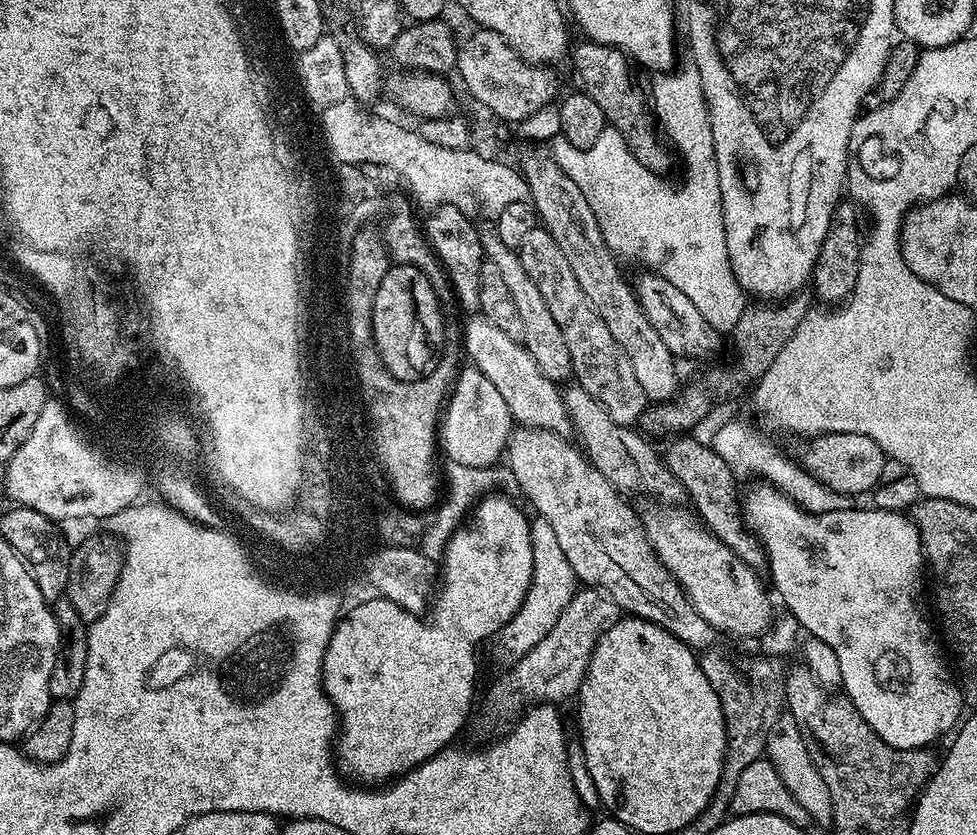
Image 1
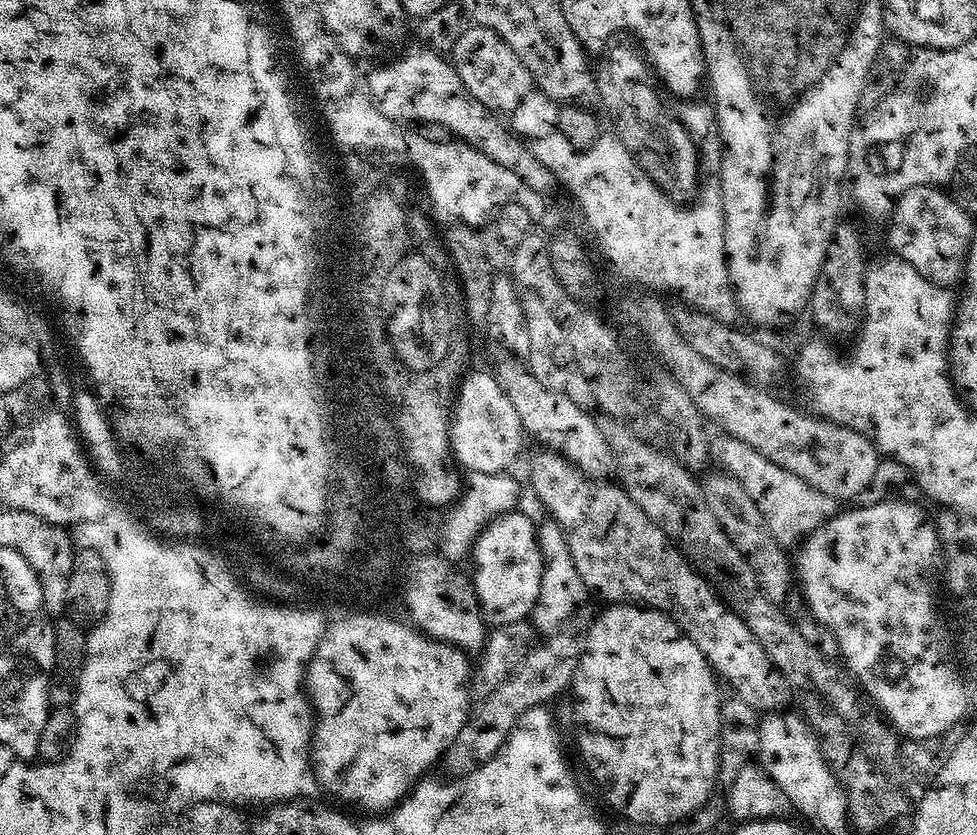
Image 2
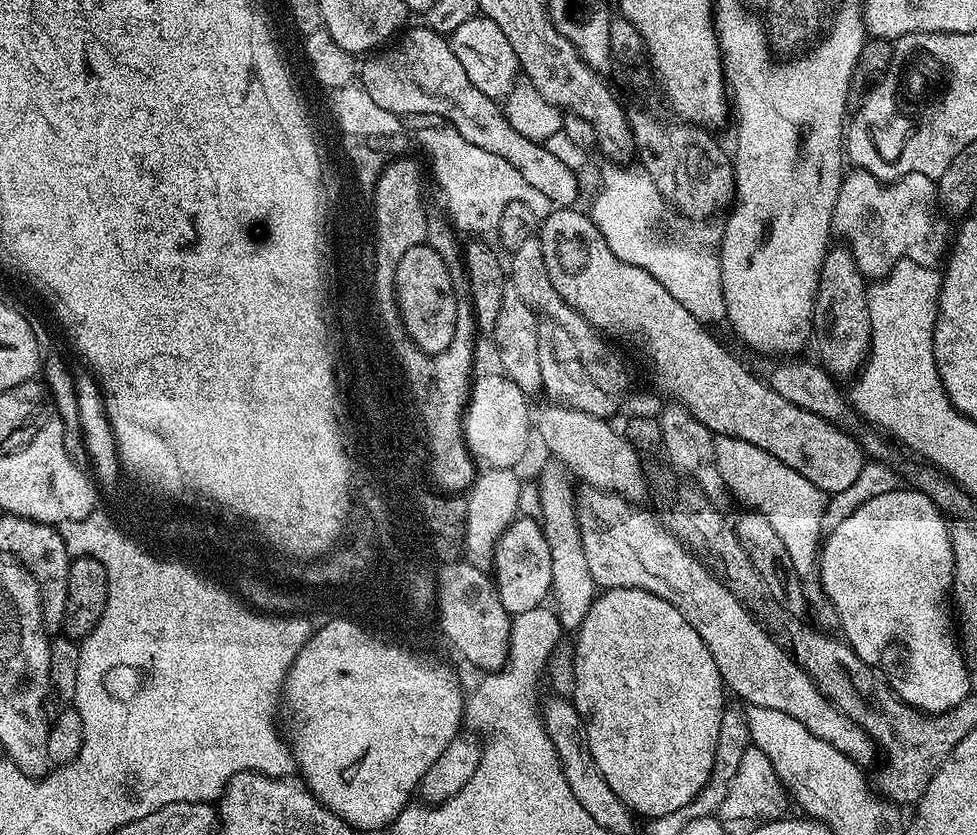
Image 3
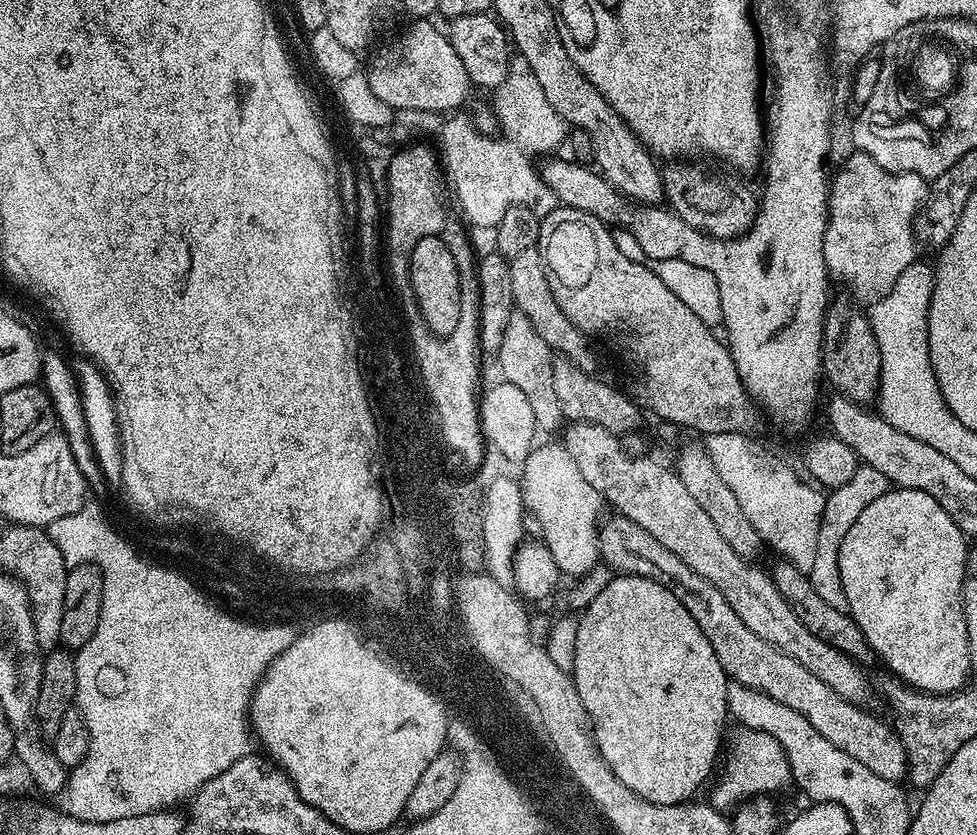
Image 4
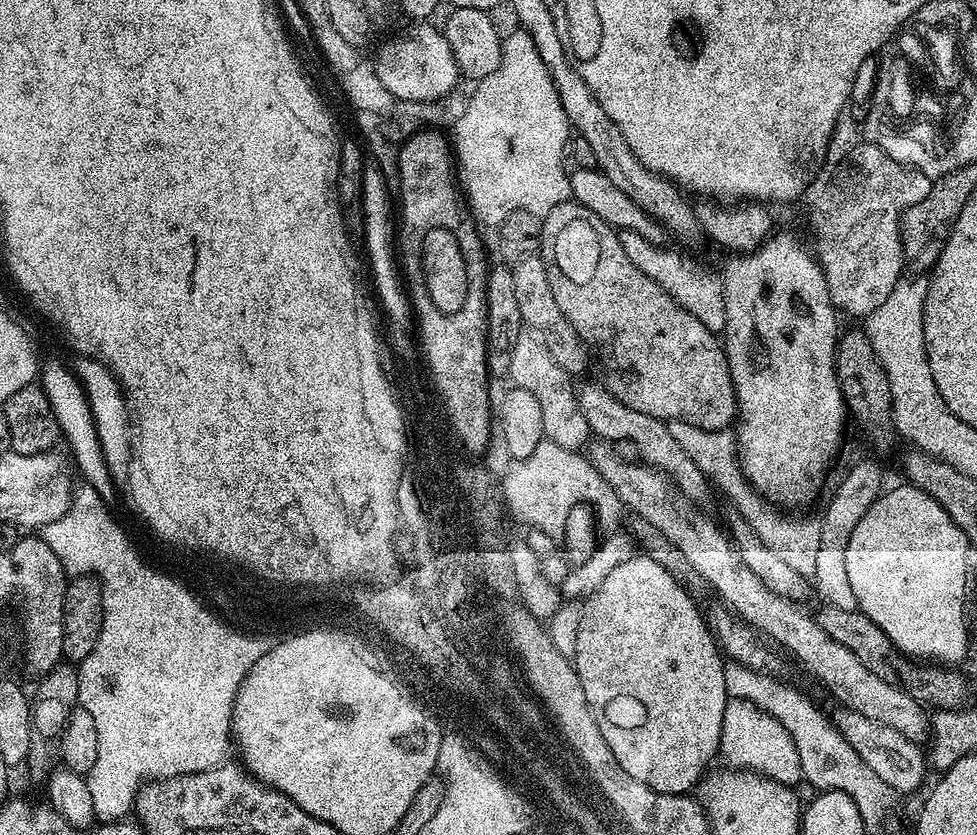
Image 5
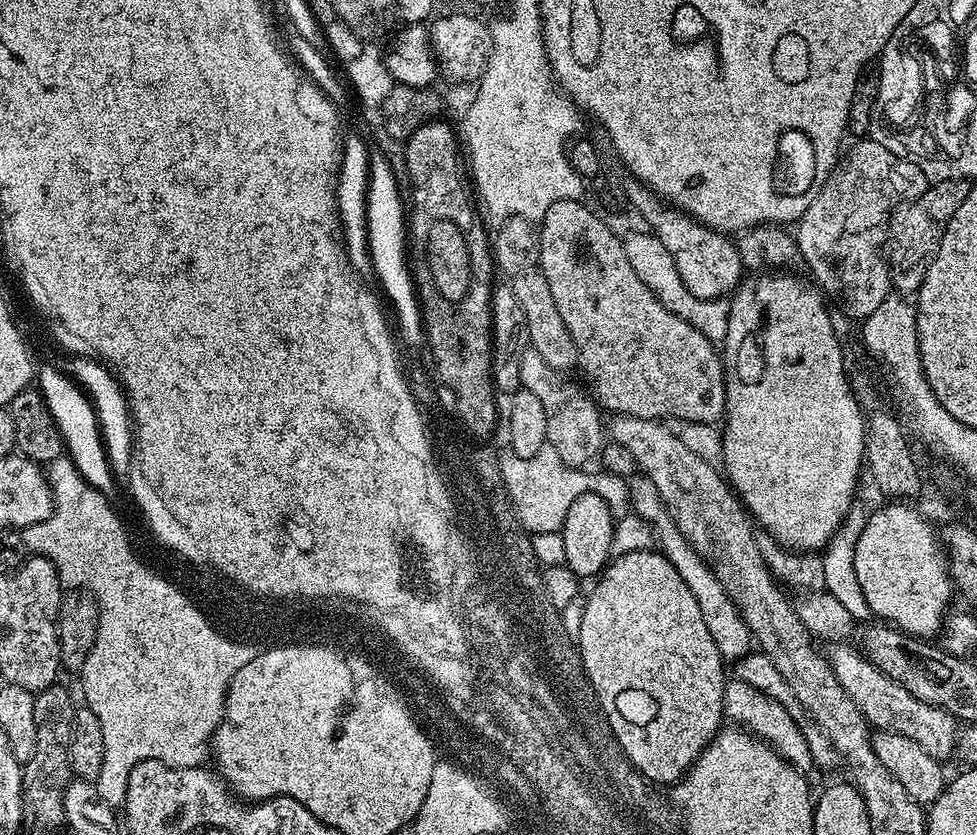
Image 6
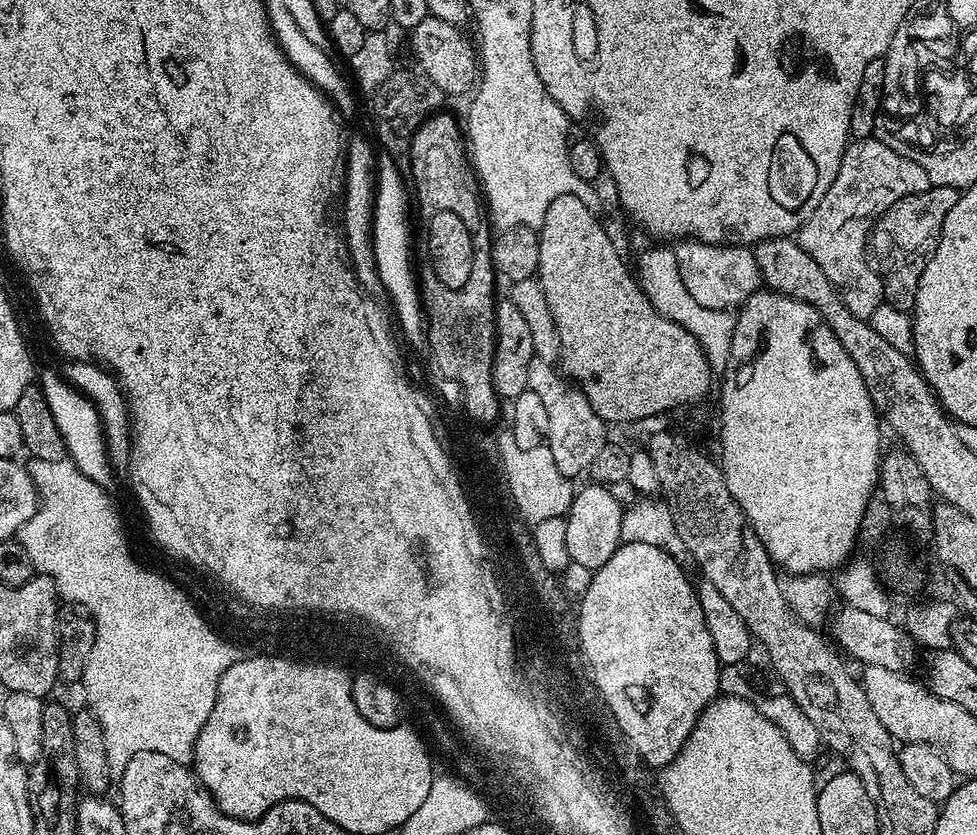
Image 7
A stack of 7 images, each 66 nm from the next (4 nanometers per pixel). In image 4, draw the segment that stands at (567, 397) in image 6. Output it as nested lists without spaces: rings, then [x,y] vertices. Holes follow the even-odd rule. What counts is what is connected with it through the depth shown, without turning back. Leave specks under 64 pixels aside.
[[[513,311],[506,322],[506,334],[502,334],[502,346],[498,363],[500,372],[507,383],[518,386],[522,394],[530,402],[530,410],[534,410],[536,427],[541,433],[552,432],[565,423],[562,410],[558,406],[558,394],[554,394],[554,378],[552,377],[552,361],[554,353],[543,338],[534,330],[530,318],[526,314]],[[560,424],[560,425],[559,425]]]

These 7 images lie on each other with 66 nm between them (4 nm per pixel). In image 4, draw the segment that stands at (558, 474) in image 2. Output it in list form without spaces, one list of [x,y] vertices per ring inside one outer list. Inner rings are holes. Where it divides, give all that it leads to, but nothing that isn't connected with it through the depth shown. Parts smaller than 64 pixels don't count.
[[[612,514],[608,521],[599,525],[600,531],[600,560],[603,561],[613,573],[625,576],[645,576],[662,586],[669,588],[690,610],[690,618],[698,622],[698,630],[706,634],[706,639],[710,641],[710,646],[714,646],[714,654],[718,654],[718,662],[722,662],[722,670],[728,675],[729,681],[741,684],[747,688],[758,690],[774,702],[782,702],[782,706],[790,706],[790,710],[798,710],[826,742],[834,742],[838,750],[846,750],[850,758],[858,758],[862,766],[867,766],[869,770],[874,770],[887,780],[903,781],[908,775],[908,759],[906,750],[891,727],[887,723],[875,720],[865,709],[858,704],[852,704],[846,698],[834,694],[822,678],[814,678],[802,662],[798,662],[792,656],[782,654],[770,642],[758,638],[738,614],[722,598],[720,591],[706,578],[702,578],[678,554],[670,554],[658,538],[651,534],[646,534],[638,522],[630,522],[630,518],[619,514]]]

